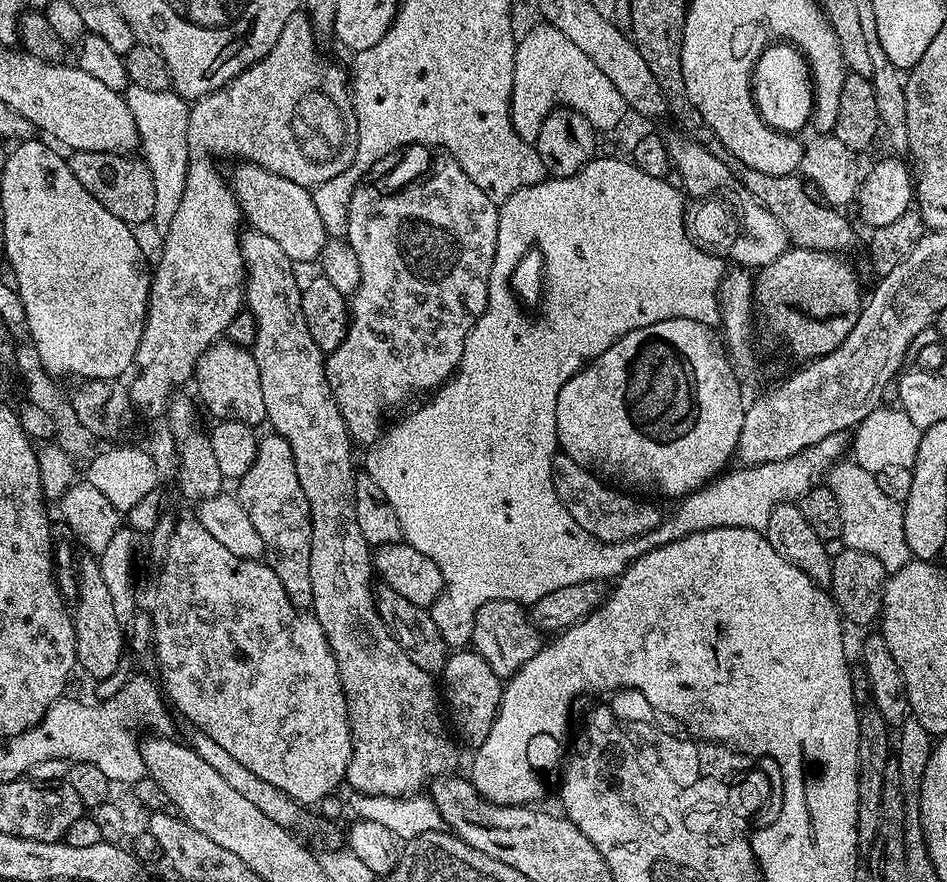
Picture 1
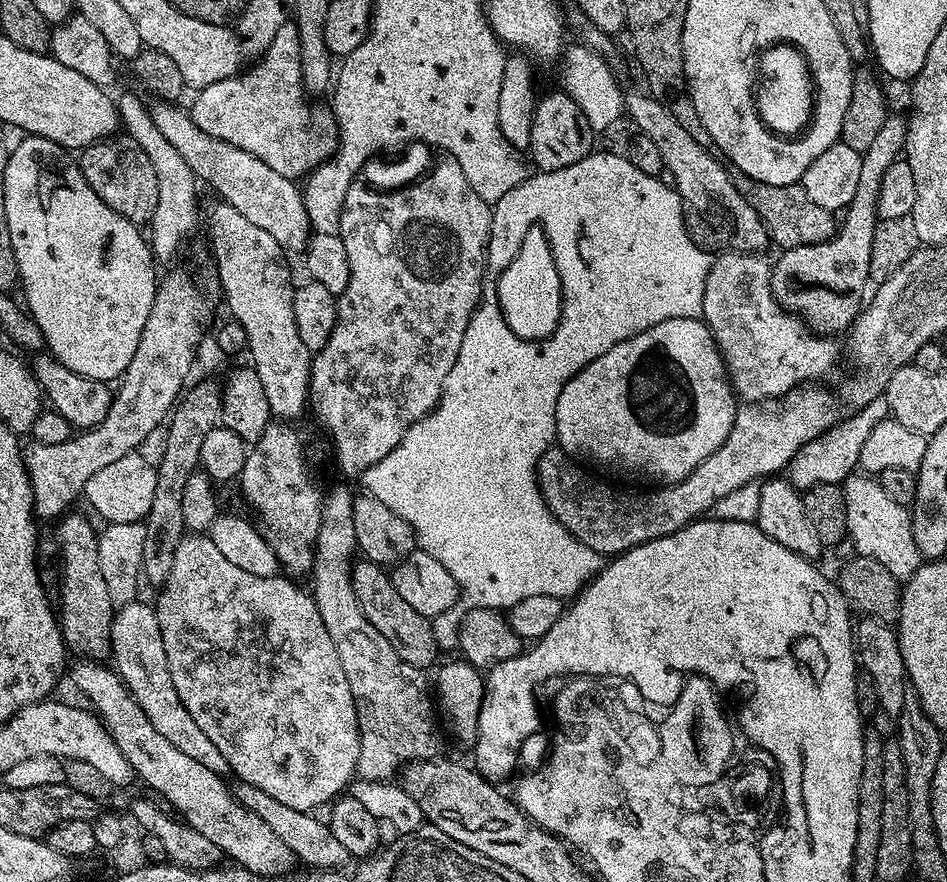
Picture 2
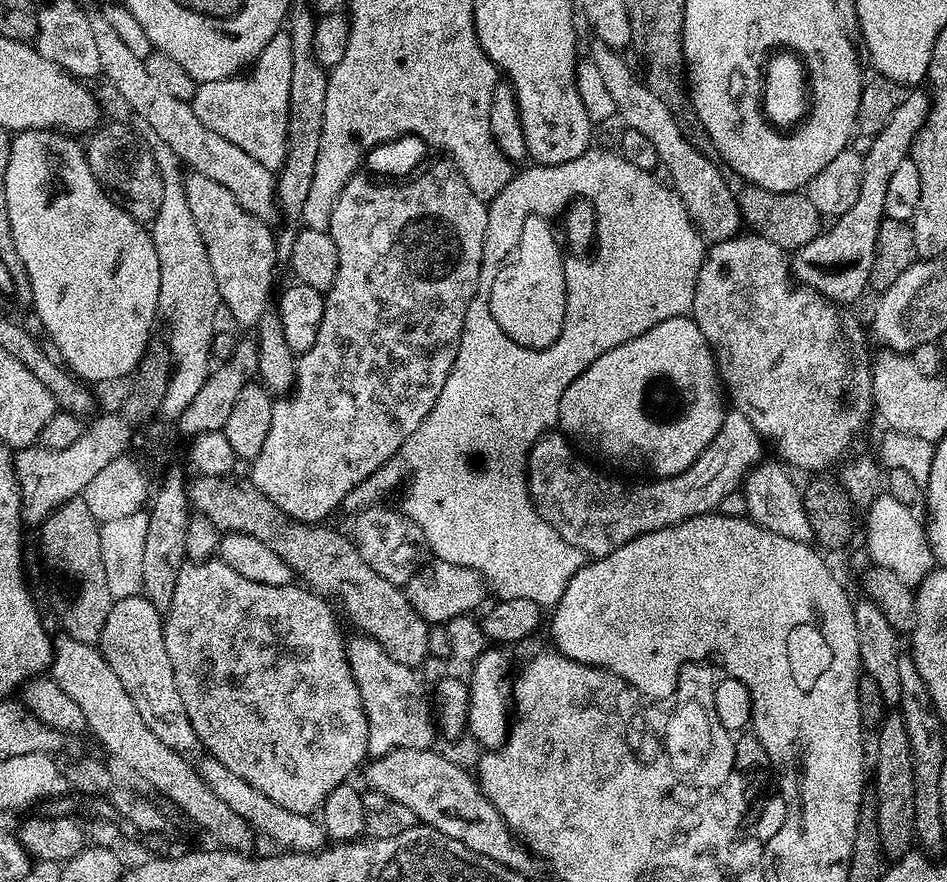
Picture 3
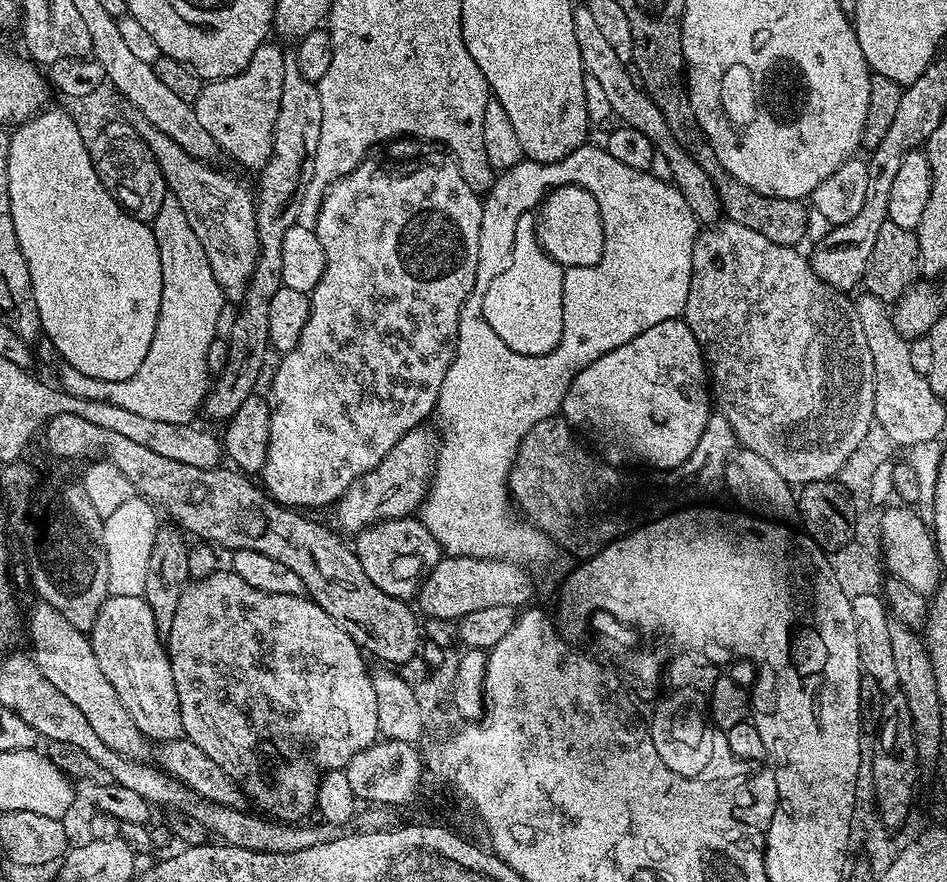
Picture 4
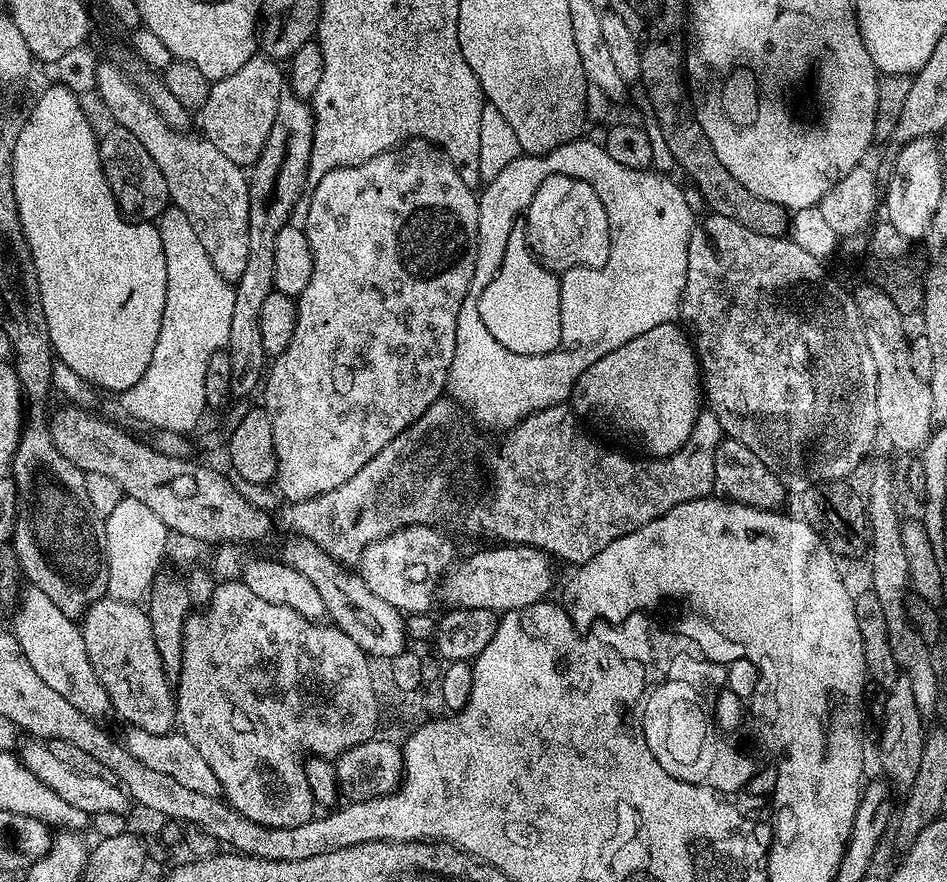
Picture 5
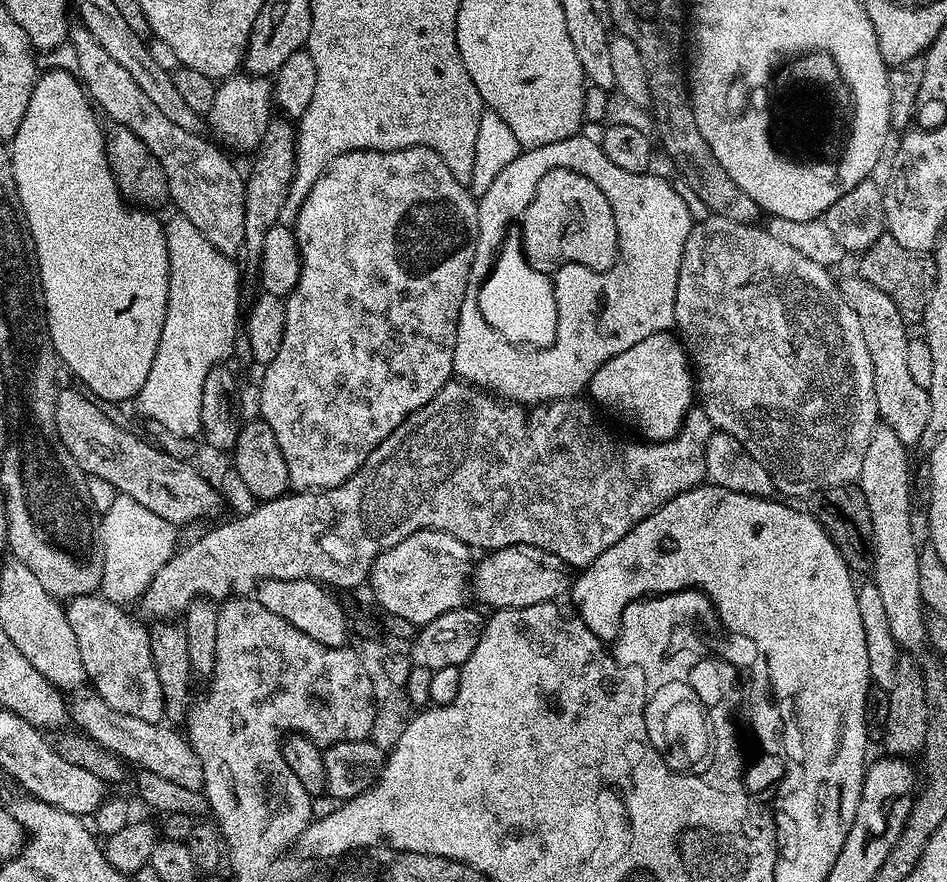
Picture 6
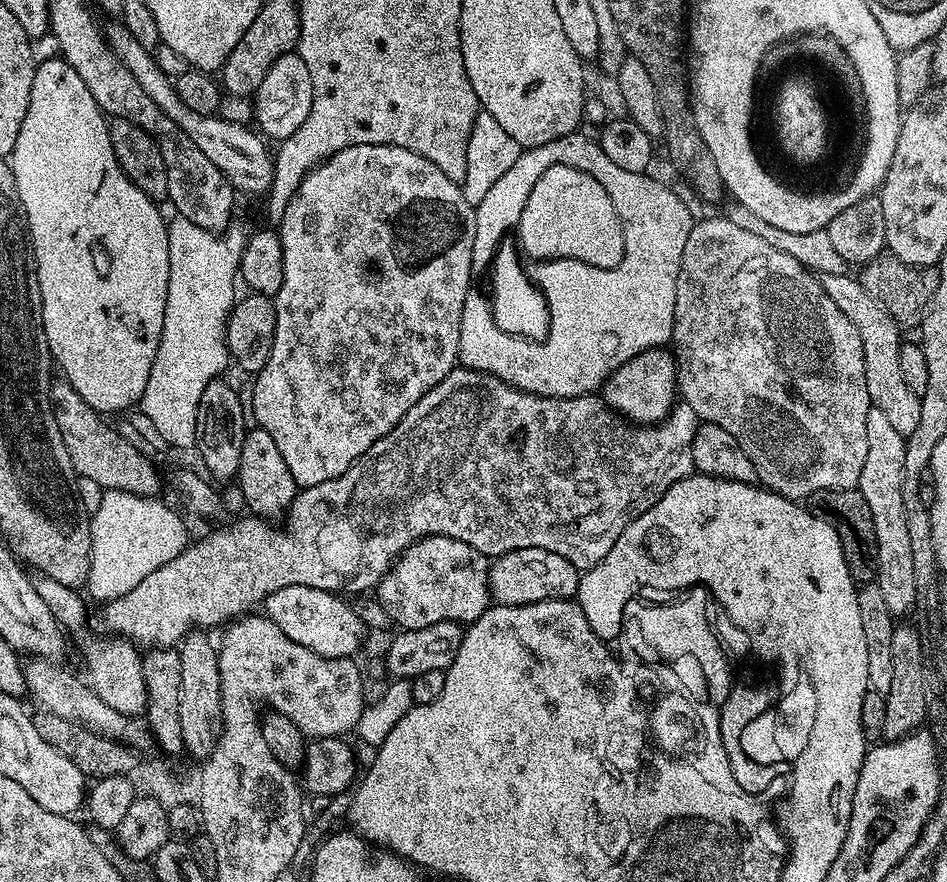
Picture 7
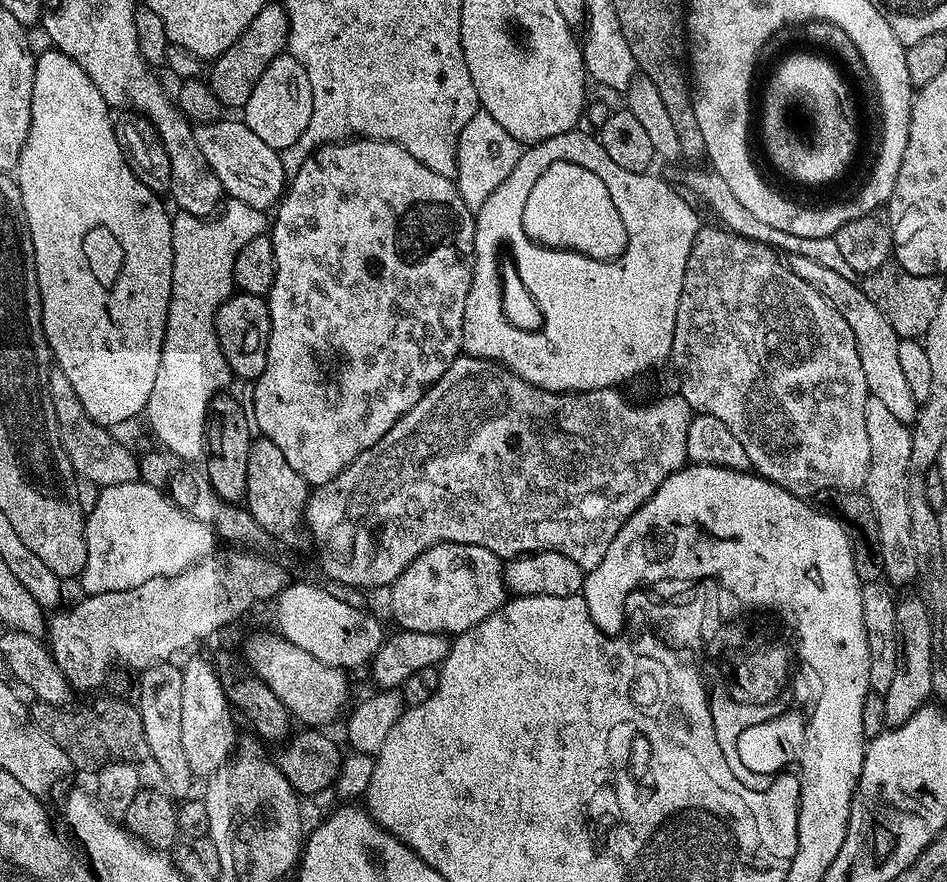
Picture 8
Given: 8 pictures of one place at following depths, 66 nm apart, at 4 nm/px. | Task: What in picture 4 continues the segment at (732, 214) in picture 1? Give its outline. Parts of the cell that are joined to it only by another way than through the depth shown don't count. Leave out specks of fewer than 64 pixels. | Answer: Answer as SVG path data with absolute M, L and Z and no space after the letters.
M587 6L577 7L574 11L574 38L578 38L578 54L582 54L585 73L592 76L594 82L601 84L602 91L606 93L606 98L610 101L613 117L621 116L624 119L621 121L627 127L642 130L642 134L646 134L646 138L652 140L663 163L664 160L668 163L669 174L667 175L671 183L675 184L682 198L686 198L686 206L690 206L697 221L704 226L717 223L721 219L722 209L714 182L706 174L706 170L702 170L702 166L698 166L698 162L694 162L690 153L678 143L674 134L670 134L670 126L666 126L666 118L662 116L658 106L654 106L648 93L634 79L629 65L620 60L618 54L614 54L613 48L606 43L606 38L602 35Z

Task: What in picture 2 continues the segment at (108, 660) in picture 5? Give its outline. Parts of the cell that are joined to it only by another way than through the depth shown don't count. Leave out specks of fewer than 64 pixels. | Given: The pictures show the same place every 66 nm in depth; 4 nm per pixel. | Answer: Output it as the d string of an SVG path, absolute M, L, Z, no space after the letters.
M137 598L131 604L122 604L115 609L110 657L114 671L124 681L138 706L142 706L158 734L169 739L178 750L201 763L206 770L225 777L231 773L229 763L218 746L199 729L198 722L191 717L182 698L178 698L178 690L174 690L174 682L170 679L170 666L166 662L166 646L162 646L162 630L158 630L156 609L151 603L143 604L142 600Z

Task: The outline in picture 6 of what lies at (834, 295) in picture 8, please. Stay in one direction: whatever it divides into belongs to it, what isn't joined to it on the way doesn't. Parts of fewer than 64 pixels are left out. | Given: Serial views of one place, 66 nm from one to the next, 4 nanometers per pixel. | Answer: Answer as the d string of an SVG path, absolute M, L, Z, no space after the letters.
M852 274L839 281L840 293L850 302L850 310L858 314L862 326L862 338L866 338L866 350L870 350L870 362L874 366L874 394L880 411L879 419L898 434L898 442L905 446L919 445L926 418L930 418L930 398L928 389L918 386L910 378L906 366L906 350L910 339L904 315L894 306L894 302L878 286L870 286L858 274Z

